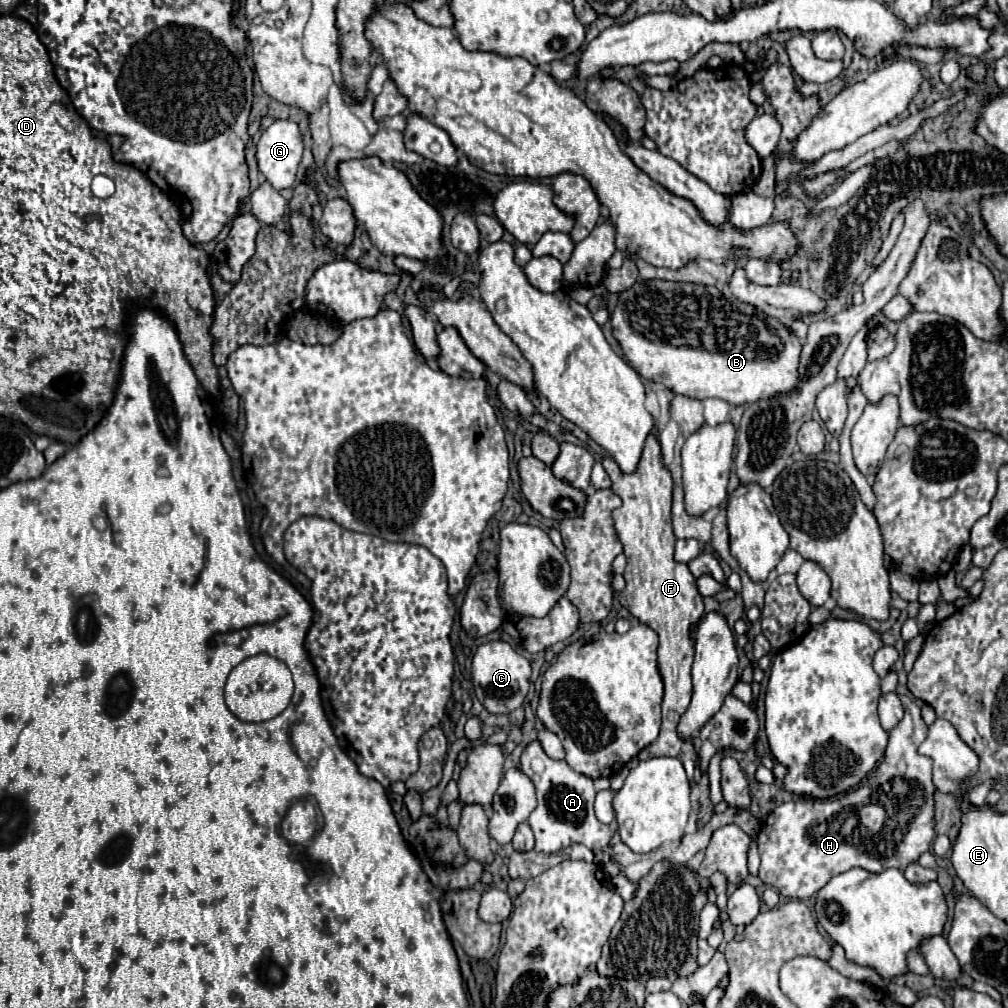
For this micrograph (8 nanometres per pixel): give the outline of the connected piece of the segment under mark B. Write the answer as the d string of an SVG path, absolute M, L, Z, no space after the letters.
M651 279L637 281L631 289L619 293L619 301L611 313L611 325L629 365L637 369L641 377L663 383L671 391L691 399L719 397L731 405L749 405L801 389L799 353L803 343L777 319L759 315L761 313L753 311L747 303L739 303L733 297L725 299L715 287Z

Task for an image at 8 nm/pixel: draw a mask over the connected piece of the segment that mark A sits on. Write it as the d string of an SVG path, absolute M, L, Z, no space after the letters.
M539 741L525 747L521 755L521 771L533 781L537 789L537 809L529 815L527 823L535 833L535 851L557 853L571 847L573 843L585 845L591 851L607 847L613 839L613 829L601 823L593 813L595 789L593 781L577 771L573 771L567 761L553 761L545 755Z

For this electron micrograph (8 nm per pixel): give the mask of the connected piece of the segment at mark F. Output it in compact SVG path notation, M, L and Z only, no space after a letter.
M649 433L645 447L643 447L643 455L639 459L639 465L633 473L623 473L619 469L619 465L615 463L613 457L603 457L603 467L609 473L611 481L613 481L613 493L621 497L623 505L619 509L615 509L613 517L615 517L615 527L617 527L617 535L623 543L623 553L627 555L627 567L625 567L625 589L619 593L619 603L633 615L637 617L641 623L649 625L653 631L657 631L659 635L659 671L665 683L665 697L663 697L663 723L661 723L661 733L657 737L655 743L651 743L649 747L645 747L639 753L639 759L649 759L649 757L677 757L683 761L689 777L693 779L693 771L695 771L695 759L697 753L693 749L693 743L685 743L683 739L679 739L677 735L677 723L681 713L689 707L691 701L691 665L693 665L693 657L695 657L695 639L691 637L691 629L695 627L695 621L699 621L699 617L703 617L705 613L703 597L699 595L697 587L695 587L695 577L691 575L689 567L685 563L675 563L673 559L673 551L675 551L675 535L671 533L671 491L673 491L673 479L669 469L663 465L661 459L661 445L657 439L657 433Z

